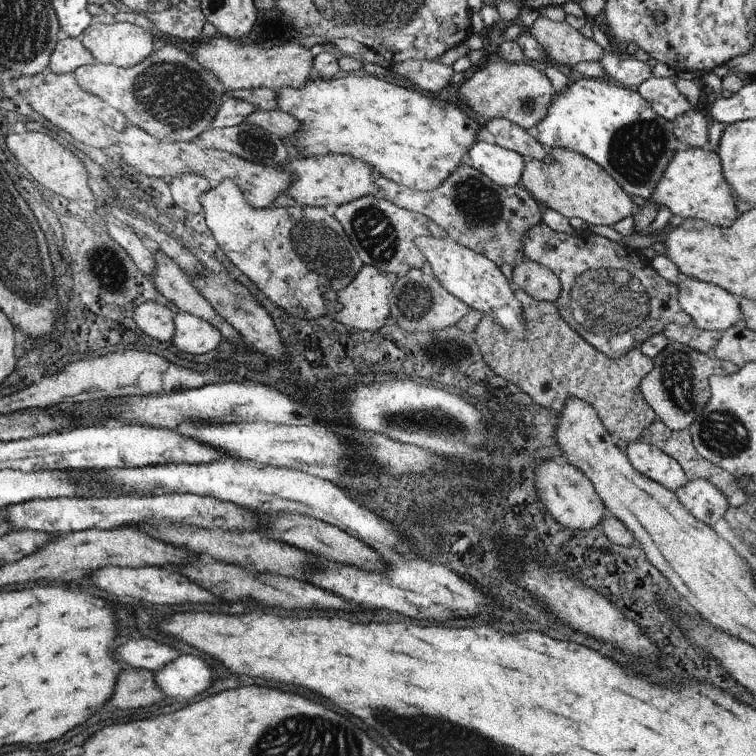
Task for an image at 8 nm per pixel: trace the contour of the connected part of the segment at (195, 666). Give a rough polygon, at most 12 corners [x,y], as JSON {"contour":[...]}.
{"contour":[[194,654],[156,676],[170,698],[196,698],[214,670]]}

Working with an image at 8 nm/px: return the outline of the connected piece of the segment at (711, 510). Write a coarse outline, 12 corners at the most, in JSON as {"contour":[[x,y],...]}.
{"contour":[[706,479],[674,492],[689,514],[714,527],[729,508]]}

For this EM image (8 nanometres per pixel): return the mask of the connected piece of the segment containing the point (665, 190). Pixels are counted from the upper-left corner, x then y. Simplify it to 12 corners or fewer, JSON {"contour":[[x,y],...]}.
{"contour":[[681,147],[651,200],[730,226],[740,215],[717,151]]}

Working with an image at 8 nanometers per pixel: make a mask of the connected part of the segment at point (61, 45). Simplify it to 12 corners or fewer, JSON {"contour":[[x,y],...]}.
{"contour":[[76,37],[58,39],[48,69],[57,75],[94,65]]}

